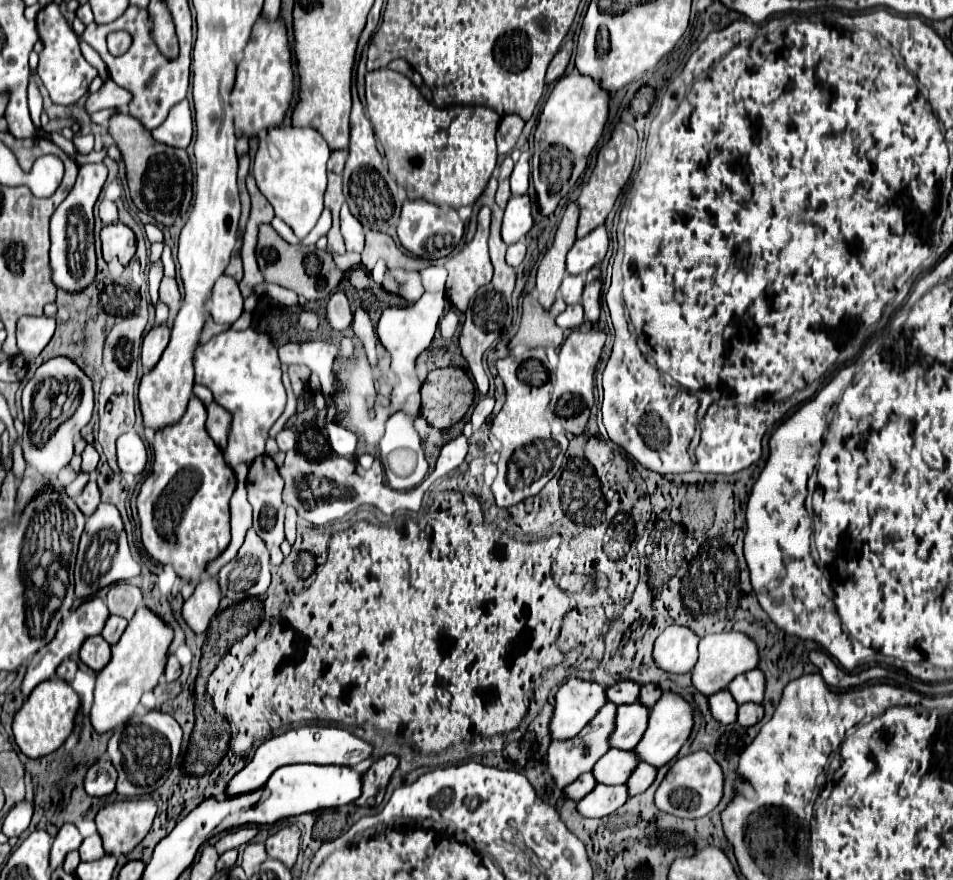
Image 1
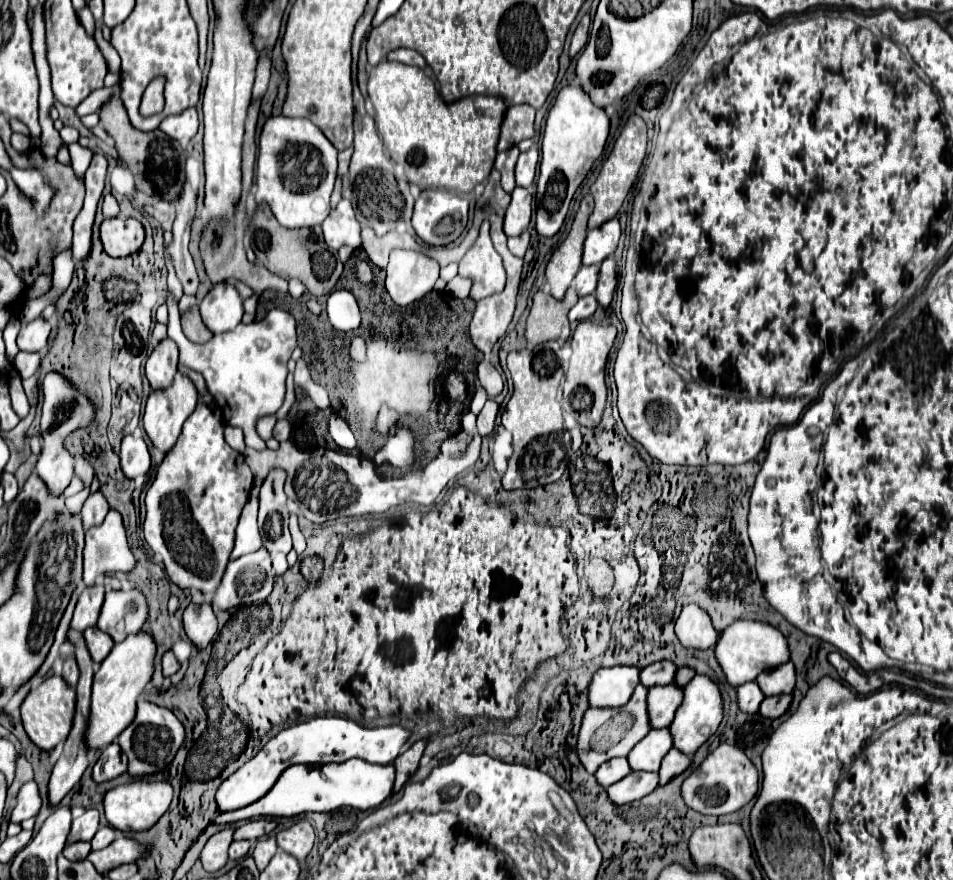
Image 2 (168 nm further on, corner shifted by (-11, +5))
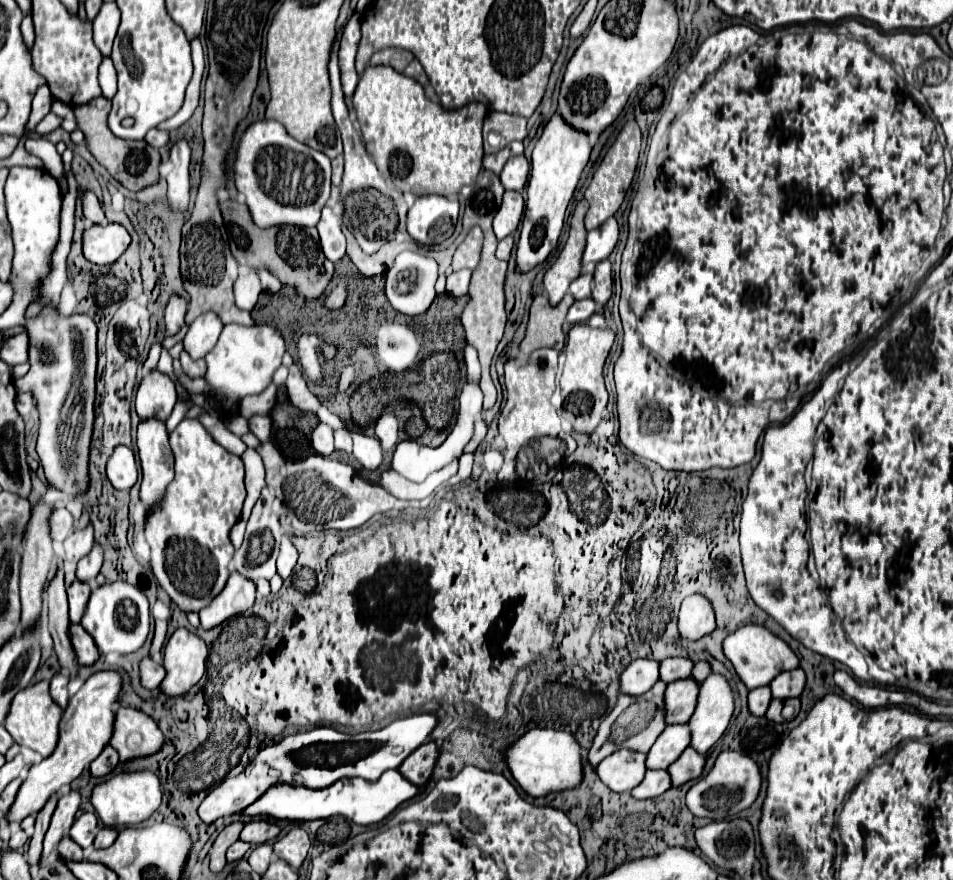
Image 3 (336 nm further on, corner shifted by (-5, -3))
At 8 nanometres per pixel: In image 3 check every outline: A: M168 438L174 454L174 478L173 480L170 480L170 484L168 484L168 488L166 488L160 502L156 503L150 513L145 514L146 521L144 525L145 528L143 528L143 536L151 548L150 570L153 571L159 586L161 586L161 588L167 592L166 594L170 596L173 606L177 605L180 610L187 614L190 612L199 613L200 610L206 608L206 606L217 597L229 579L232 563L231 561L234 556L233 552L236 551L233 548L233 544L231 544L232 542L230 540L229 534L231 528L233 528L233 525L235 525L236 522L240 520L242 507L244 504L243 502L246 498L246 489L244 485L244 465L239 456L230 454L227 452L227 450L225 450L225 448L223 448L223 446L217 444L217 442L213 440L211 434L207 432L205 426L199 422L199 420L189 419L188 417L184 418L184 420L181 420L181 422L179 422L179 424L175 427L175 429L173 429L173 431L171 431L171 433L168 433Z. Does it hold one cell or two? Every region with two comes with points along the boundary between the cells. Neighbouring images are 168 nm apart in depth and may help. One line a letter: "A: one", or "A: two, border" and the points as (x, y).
A: one

